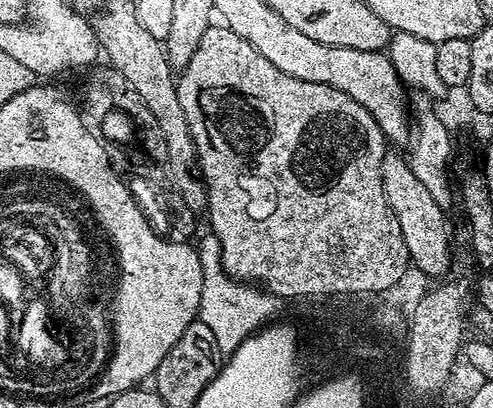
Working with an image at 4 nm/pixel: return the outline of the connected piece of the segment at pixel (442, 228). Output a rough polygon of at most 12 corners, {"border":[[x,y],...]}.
{"border":[[385,152],[382,185],[409,262],[444,273],[445,210],[403,152]]}

